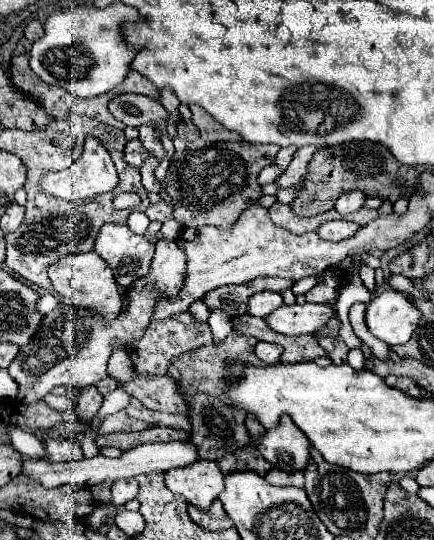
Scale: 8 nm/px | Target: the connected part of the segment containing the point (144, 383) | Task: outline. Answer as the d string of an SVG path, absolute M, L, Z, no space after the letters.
M134 372L134 380L130 380L130 384L122 384L122 388L150 410L186 414L184 398L170 376L140 376Z

